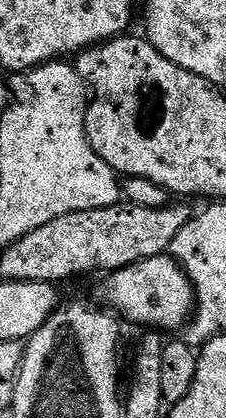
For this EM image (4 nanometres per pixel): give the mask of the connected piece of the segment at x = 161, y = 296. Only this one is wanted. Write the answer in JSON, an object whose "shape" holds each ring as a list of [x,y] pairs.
{"shape":[[[173,256],[144,259],[135,265],[113,270],[109,277],[110,282],[106,285],[109,308],[127,322],[135,321],[138,325],[146,325],[142,327],[153,327],[158,331],[178,328],[181,330],[194,316],[194,285]]]}

